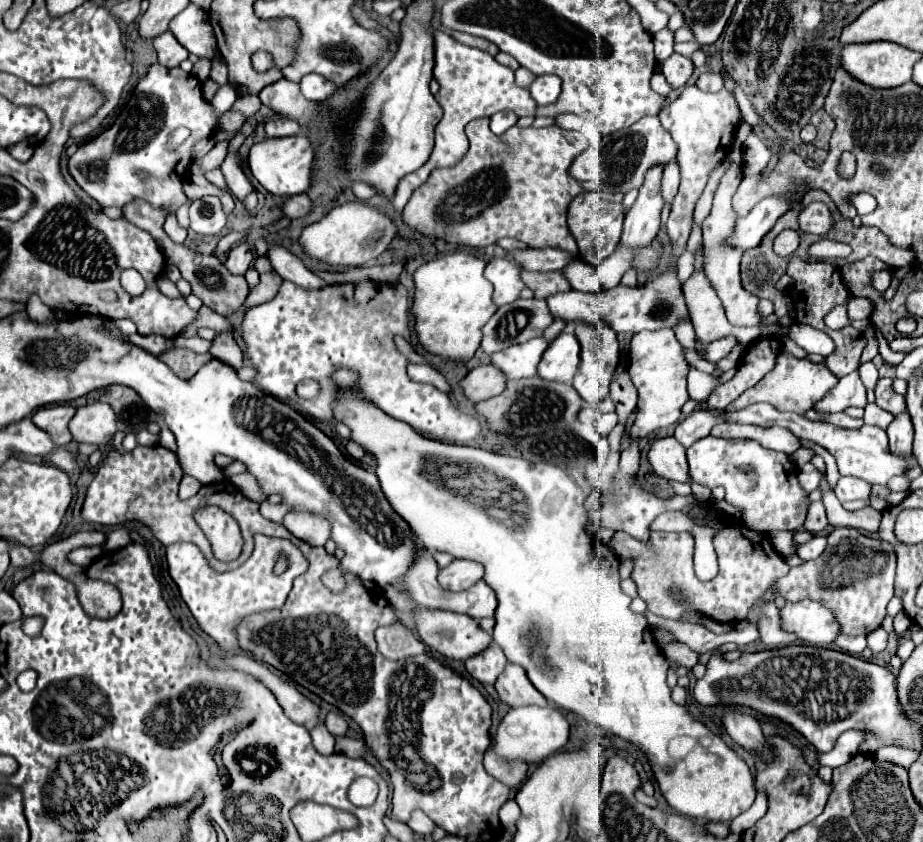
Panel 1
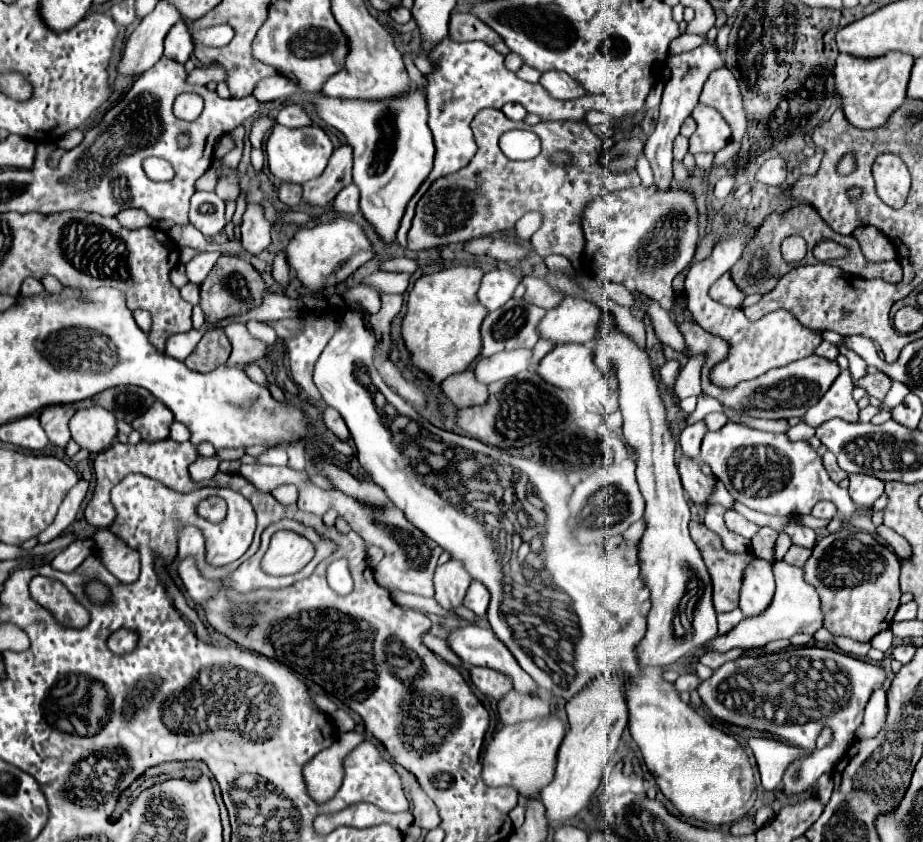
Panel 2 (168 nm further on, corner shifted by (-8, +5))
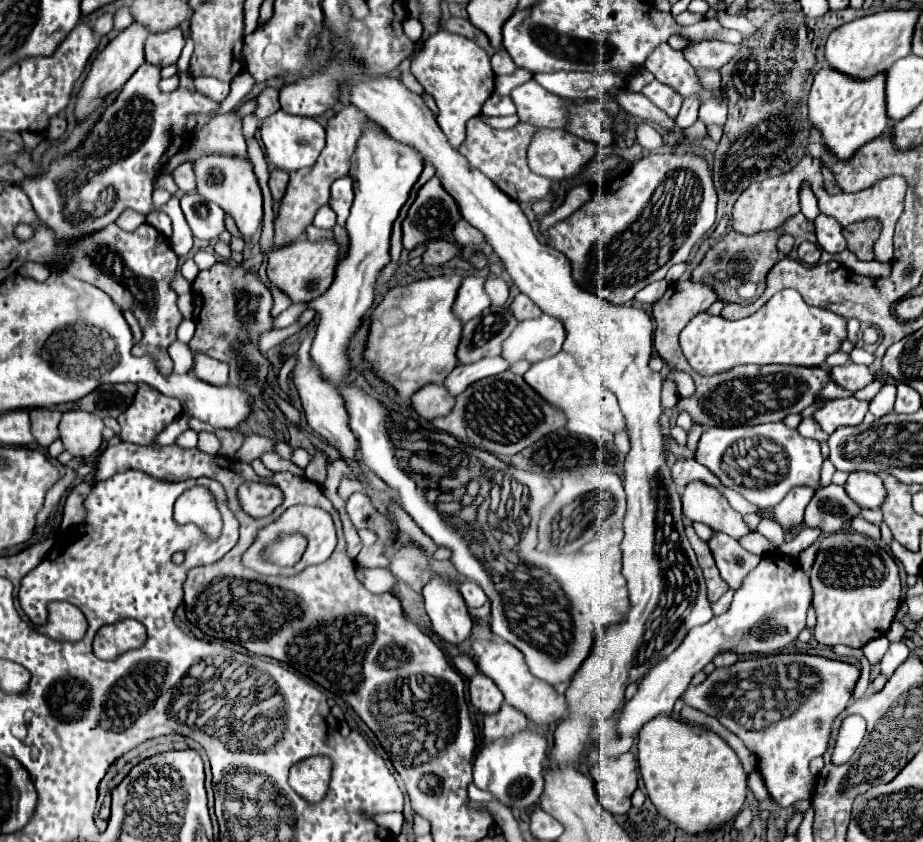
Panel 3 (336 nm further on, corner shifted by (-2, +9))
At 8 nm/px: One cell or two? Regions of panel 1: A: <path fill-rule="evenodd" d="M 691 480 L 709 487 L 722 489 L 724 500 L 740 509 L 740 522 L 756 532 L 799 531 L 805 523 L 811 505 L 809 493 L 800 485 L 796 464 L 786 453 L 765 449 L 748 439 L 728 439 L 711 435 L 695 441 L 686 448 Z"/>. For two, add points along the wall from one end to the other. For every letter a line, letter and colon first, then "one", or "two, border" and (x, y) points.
A: one

